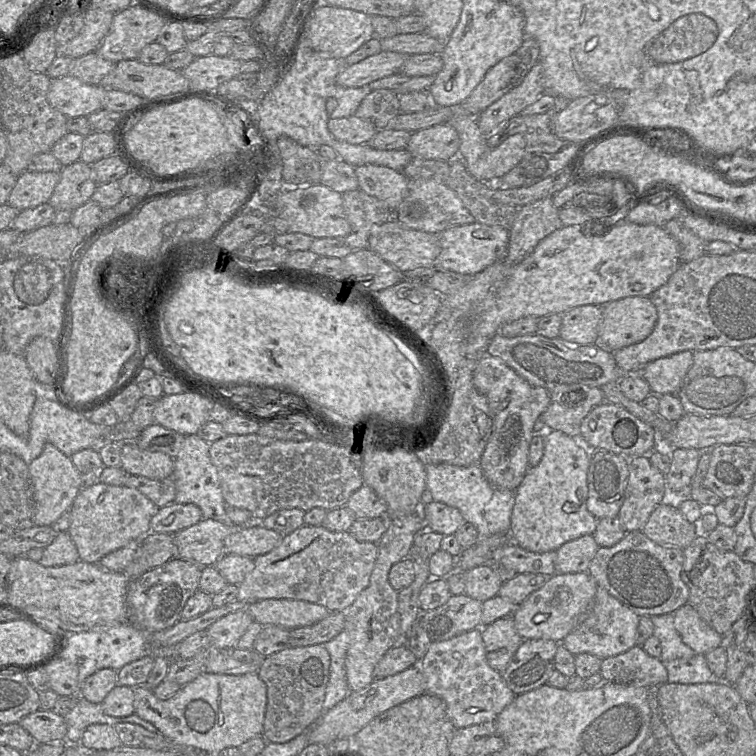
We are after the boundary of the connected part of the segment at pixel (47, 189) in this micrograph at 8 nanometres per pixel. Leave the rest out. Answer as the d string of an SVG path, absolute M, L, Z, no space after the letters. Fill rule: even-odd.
M26 170L18 176L7 203L19 211L47 203L59 180L60 172Z

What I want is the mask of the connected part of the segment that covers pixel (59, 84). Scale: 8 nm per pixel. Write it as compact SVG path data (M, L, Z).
M66 75L51 79L47 100L51 106L68 118L85 116L104 108L107 89L101 85L89 84Z

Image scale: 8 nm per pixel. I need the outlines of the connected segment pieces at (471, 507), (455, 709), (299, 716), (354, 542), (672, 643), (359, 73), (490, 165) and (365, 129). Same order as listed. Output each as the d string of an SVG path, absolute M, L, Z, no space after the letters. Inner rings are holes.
M445 463L426 465L426 495L429 499L457 508L466 522L472 523L480 537L510 534L515 491L492 486L479 465L469 467Z
M482 628L461 633L448 640L432 642L425 656L419 660L419 667L426 679L427 693L439 696L446 702L448 717L457 729L479 724L492 724L516 697L501 674L487 663Z
M322 644L288 647L267 656L257 674L267 688L262 736L267 742L286 743L308 730L323 714L330 656Z
M304 524L288 535L285 535L278 546L270 552L259 555L254 558L254 569L247 574L243 582L239 585L237 600L252 603L254 601L264 599L293 599L302 600L310 603L318 604L327 608L330 612L341 611L344 612L354 602L358 594L369 584L370 576L375 565L378 555L378 543L364 542L356 539L349 531L330 531L323 525L311 526Z
M672 613L651 617L655 636L661 644L662 662L668 662L679 658L690 658L696 654L690 647L685 645L674 627Z
M381 51L362 61L344 68L336 77L336 83L342 87L358 88L400 72L410 55Z
M457 117L443 124L451 125L457 131L460 138L458 158L464 162L468 172L478 181L490 182L498 180L515 167L525 153L526 139L521 133L513 134L497 147L490 148L487 145L487 135L480 131L476 117Z
M354 115L329 120L328 130L335 139L355 145L369 143L378 132L371 122Z

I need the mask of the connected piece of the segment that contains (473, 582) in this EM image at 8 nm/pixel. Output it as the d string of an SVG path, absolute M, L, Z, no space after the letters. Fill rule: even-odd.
M478 566L466 573L464 594L484 602L498 595L502 581L493 566Z

